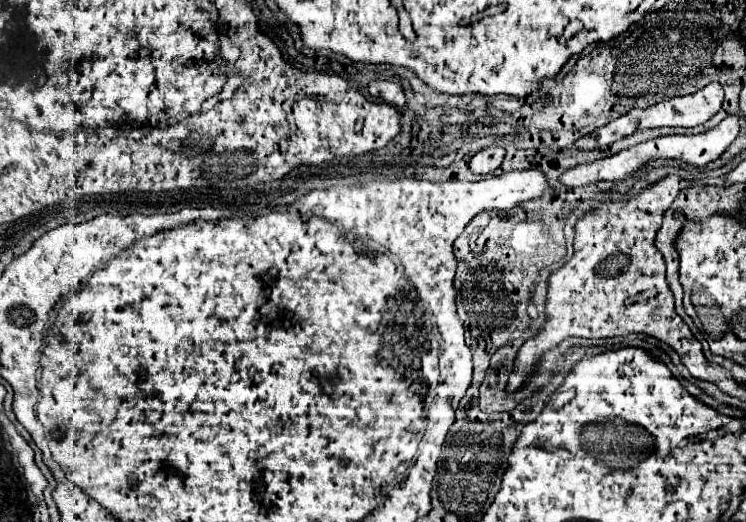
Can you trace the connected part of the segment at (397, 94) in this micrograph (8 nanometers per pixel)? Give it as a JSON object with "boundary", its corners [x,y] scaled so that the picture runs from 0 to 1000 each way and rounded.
{"boundary":[[[499,155],[493,163],[493,178],[509,193],[517,193],[528,205],[542,205],[542,170],[531,155]]]}

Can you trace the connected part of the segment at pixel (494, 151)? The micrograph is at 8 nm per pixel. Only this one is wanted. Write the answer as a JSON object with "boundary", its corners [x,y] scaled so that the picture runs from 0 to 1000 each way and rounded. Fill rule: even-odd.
{"boundary":[[[649,282],[649,285],[643,285],[635,301],[633,301],[633,308],[630,308],[630,324],[635,328],[635,331],[660,331],[660,328],[665,328],[670,316],[673,316],[673,308],[676,308],[676,297],[678,297],[678,289],[673,285],[673,282]]]}

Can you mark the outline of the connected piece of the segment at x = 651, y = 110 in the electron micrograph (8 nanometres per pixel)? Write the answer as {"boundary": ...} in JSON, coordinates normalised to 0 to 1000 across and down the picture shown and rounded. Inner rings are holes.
{"boundary":[[[952,159],[933,178],[890,190],[890,193],[874,201],[874,205],[866,205],[866,209],[847,209],[847,216],[839,216],[836,224],[831,224],[831,262],[847,259],[858,247],[874,247],[874,243],[933,243],[933,239],[941,239],[957,216],[965,213],[968,190],[971,190],[968,163],[965,159]]]}

